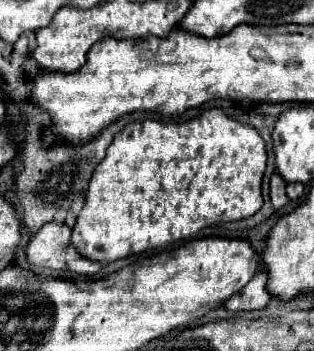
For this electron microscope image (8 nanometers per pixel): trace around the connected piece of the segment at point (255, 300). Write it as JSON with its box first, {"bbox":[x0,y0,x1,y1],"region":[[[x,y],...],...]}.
{"bbox":[223,272,271,312],"region":[[[257,272],[251,280],[251,284],[247,284],[247,288],[243,288],[243,292],[237,292],[235,296],[231,296],[231,300],[227,300],[227,304],[223,304],[223,308],[237,312],[237,310],[261,310],[271,302],[271,294],[265,290],[267,284],[267,274],[265,272]]]}

